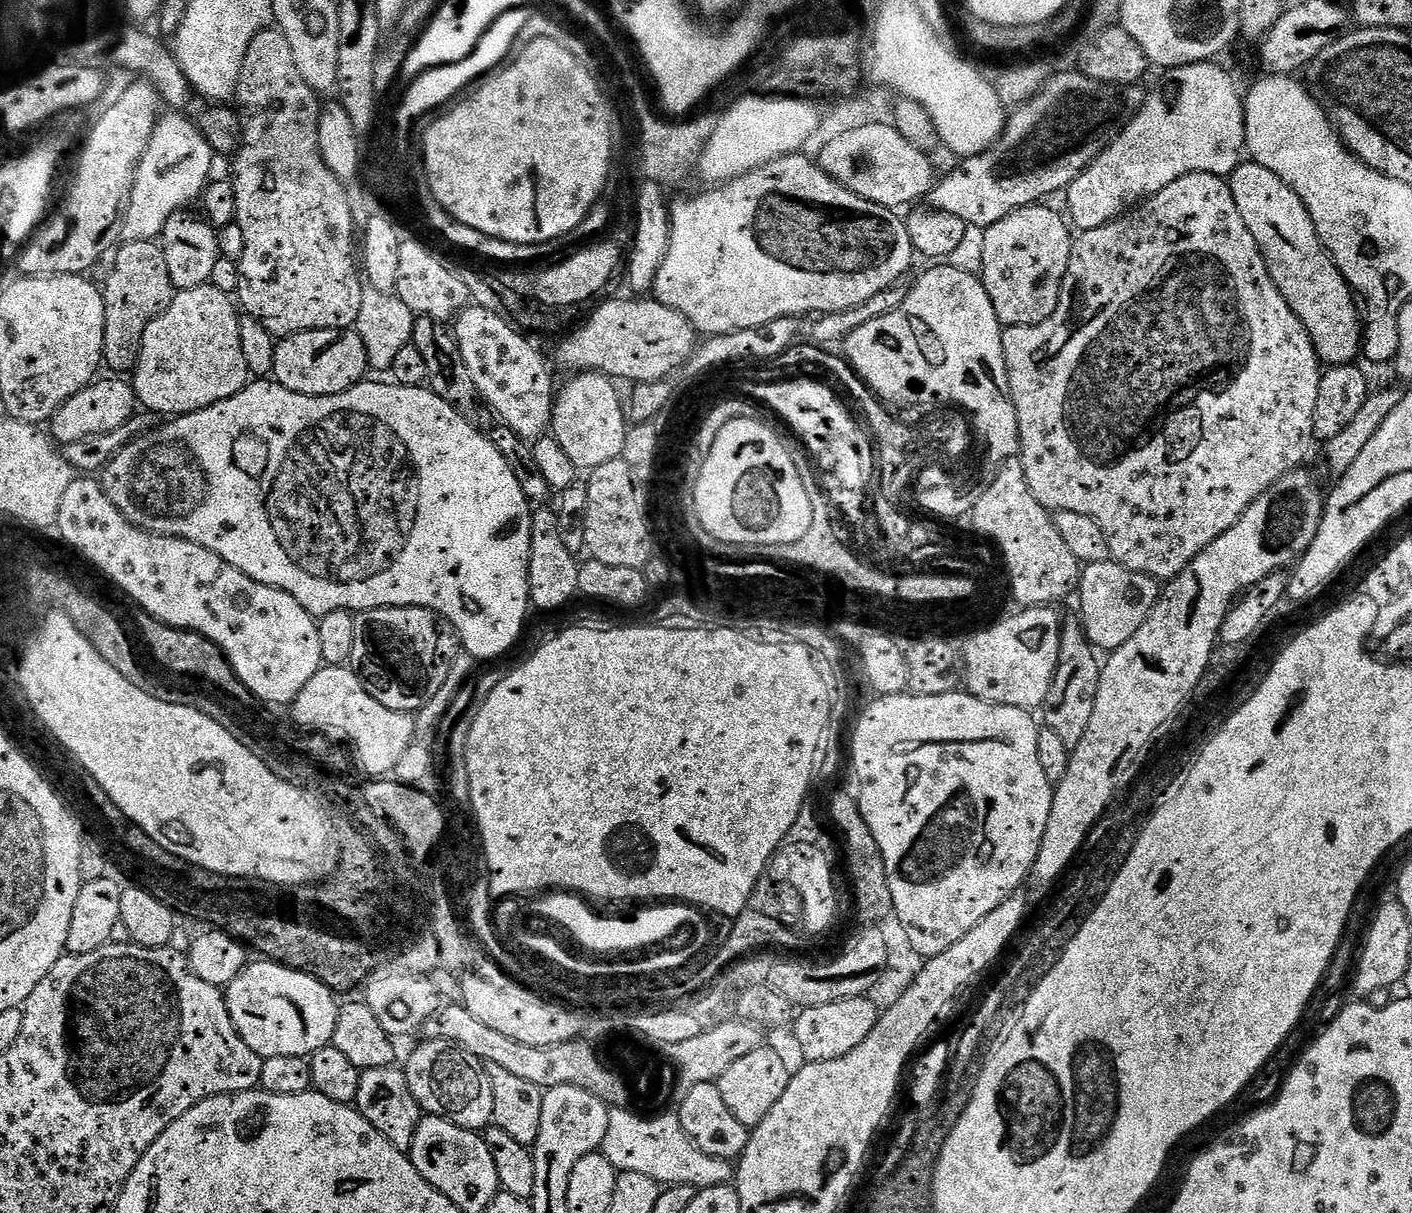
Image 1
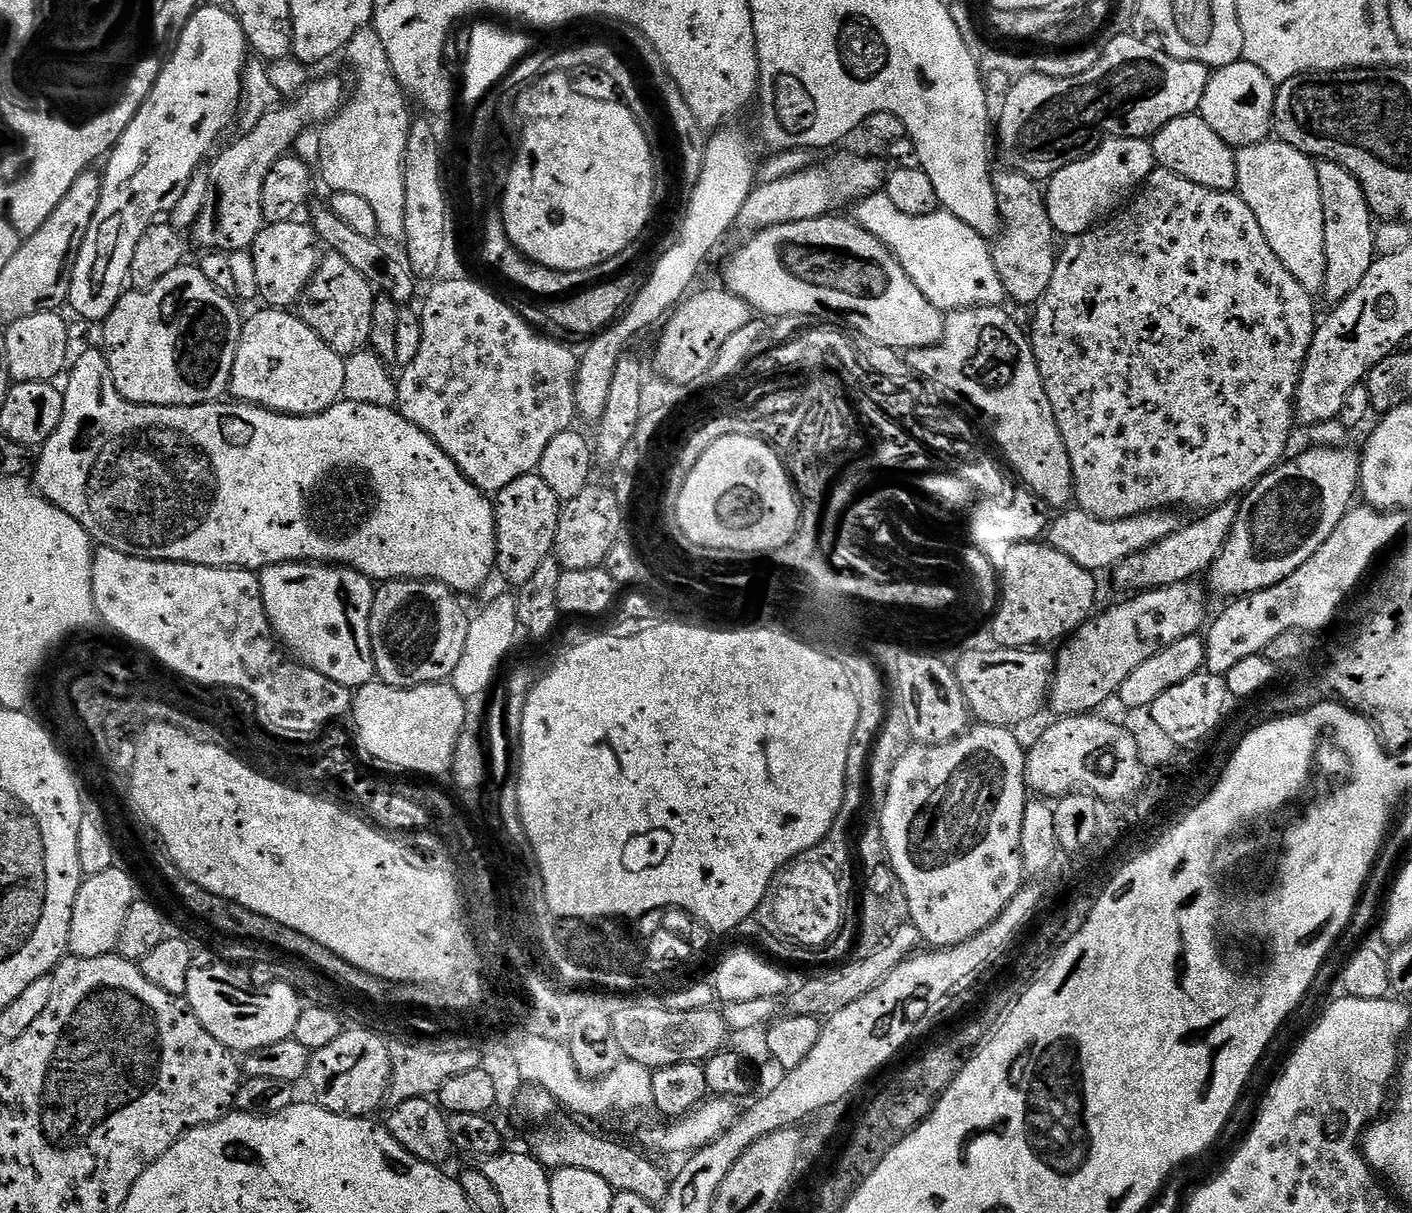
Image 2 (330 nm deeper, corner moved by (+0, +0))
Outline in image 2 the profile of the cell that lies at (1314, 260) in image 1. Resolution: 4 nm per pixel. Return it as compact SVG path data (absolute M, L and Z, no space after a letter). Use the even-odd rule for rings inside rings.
M1199 114L1171 120L1156 133L1151 146L1156 151L1157 163L1165 164L1168 167L1165 169L1173 176L1181 176L1198 186L1219 192L1231 192L1237 187L1238 170L1233 145L1226 143Z

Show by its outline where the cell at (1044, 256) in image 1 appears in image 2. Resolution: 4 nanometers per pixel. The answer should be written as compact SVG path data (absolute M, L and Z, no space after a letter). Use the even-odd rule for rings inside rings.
M997 171L992 178L1002 221L1002 231L992 248L992 257L998 266L1007 299L1032 306L1046 294L1054 278L1058 259L1058 233L1052 227L1048 202L1041 185L1021 172L1007 171Z

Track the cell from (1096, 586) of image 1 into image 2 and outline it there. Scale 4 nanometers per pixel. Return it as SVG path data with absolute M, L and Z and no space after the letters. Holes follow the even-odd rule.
M1235 503L1221 504L1219 508L1211 509L1197 524L1177 527L1166 538L1156 544L1151 544L1143 552L1136 552L1116 565L1114 575L1120 584L1125 584L1132 590L1151 590L1165 588L1171 584L1182 584L1191 581L1199 572L1207 573L1212 564L1220 557L1229 536L1232 535L1232 524L1238 511Z

